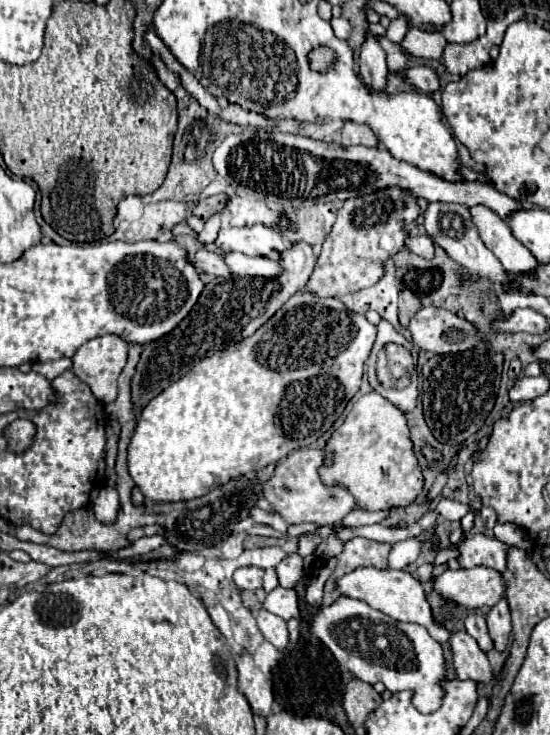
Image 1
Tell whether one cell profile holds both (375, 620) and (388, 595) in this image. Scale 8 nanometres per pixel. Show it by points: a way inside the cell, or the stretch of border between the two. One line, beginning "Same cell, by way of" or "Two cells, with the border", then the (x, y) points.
Two cells, with the border (342, 594), (365, 601), (373, 609), (378, 609), (381, 613), (385, 613), (386, 616), (391, 617), (395, 621), (418, 623), (429, 630), (429, 635)

